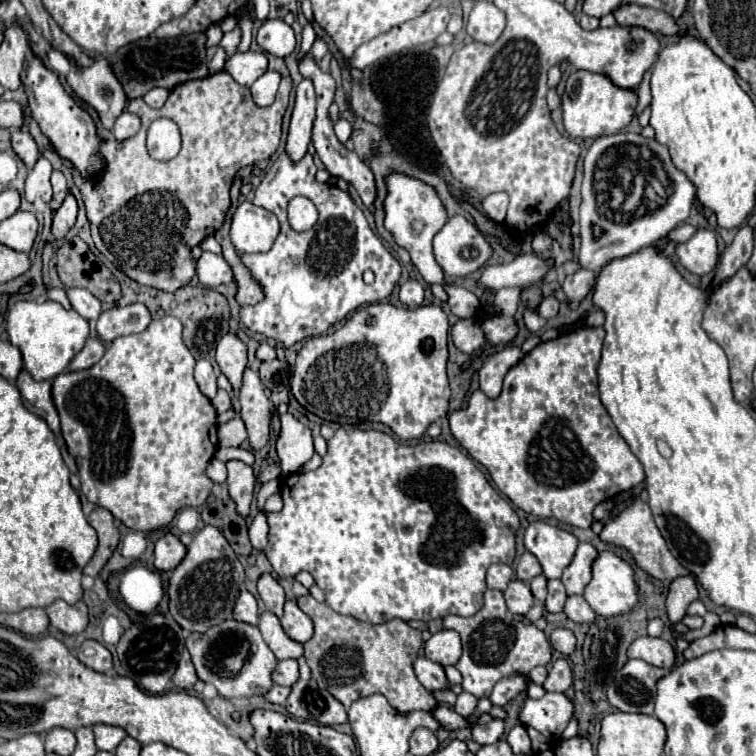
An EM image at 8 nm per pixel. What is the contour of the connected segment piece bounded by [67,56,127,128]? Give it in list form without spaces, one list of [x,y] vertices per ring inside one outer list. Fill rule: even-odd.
[[[69,56],[69,62],[69,86],[81,100],[97,110],[105,128],[113,128],[115,118],[125,110],[127,96],[117,76],[113,76],[113,68],[109,68],[107,56],[93,56],[93,64],[85,68],[77,66],[73,56]]]

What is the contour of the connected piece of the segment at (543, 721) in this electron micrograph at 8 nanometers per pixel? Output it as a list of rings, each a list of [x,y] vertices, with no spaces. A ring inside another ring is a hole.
[[[545,694],[539,700],[527,698],[519,720],[523,726],[533,726],[547,738],[561,738],[573,718],[573,702],[565,694]]]

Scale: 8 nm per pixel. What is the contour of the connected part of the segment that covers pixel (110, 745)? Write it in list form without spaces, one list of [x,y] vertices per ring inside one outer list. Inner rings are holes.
[[[95,724],[93,732],[95,732],[95,744],[97,744],[97,748],[105,750],[105,752],[115,752],[119,742],[127,736],[123,728],[107,726],[107,724]]]

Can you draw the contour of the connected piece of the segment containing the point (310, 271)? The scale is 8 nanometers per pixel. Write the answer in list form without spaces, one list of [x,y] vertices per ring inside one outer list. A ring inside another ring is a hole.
[[[281,154],[273,162],[255,190],[253,204],[271,210],[279,218],[281,232],[269,252],[241,254],[243,264],[263,286],[265,300],[241,308],[239,316],[251,332],[259,332],[285,346],[303,342],[309,336],[319,336],[359,306],[387,298],[401,278],[401,264],[369,228],[349,192],[335,184],[317,182],[315,172],[317,168],[311,154],[305,154],[299,164],[293,164],[287,154]],[[293,196],[309,198],[319,210],[317,224],[307,232],[295,232],[287,222],[287,202]],[[367,268],[375,274],[375,282],[369,286],[363,282]]]

